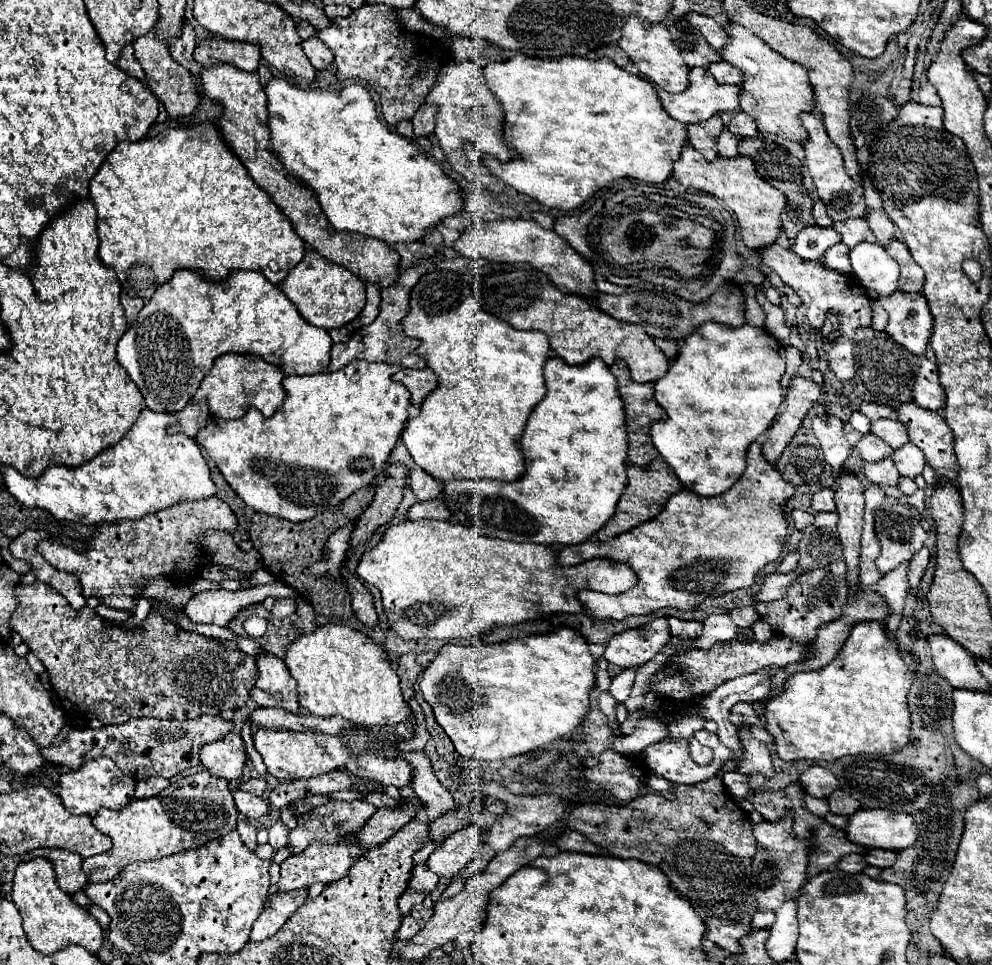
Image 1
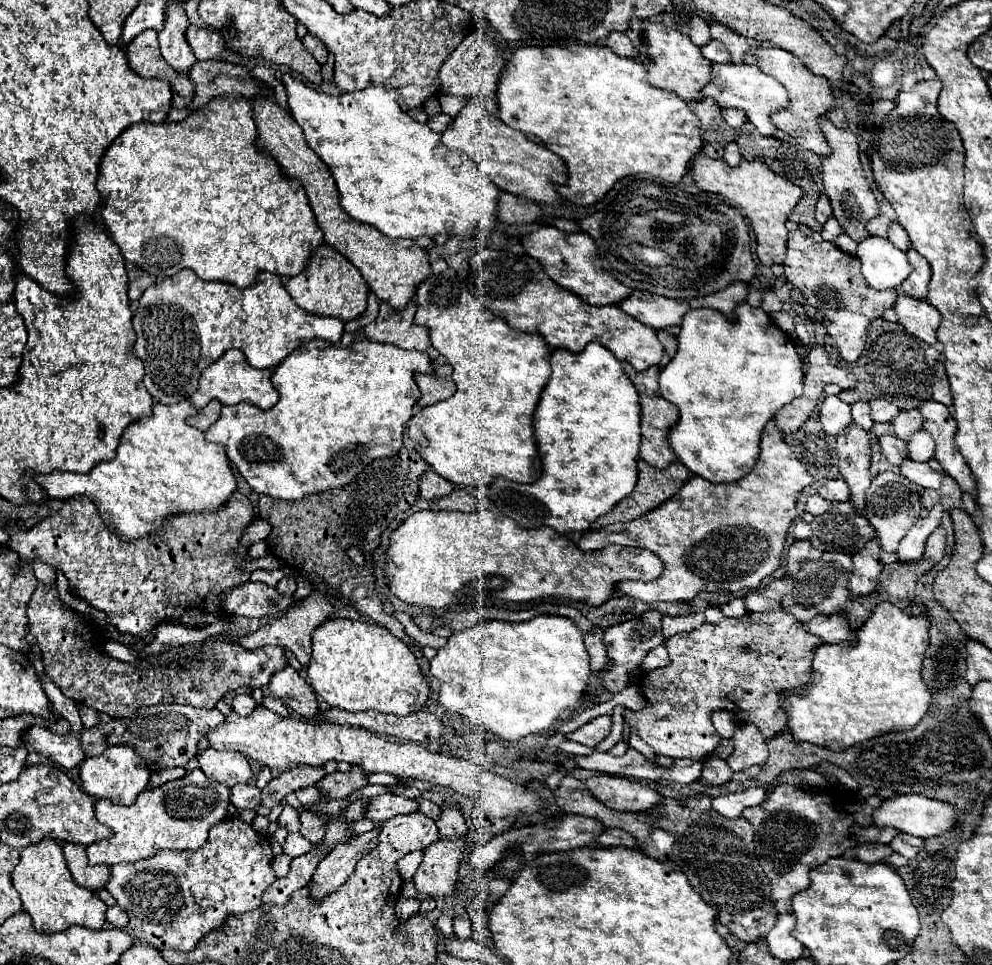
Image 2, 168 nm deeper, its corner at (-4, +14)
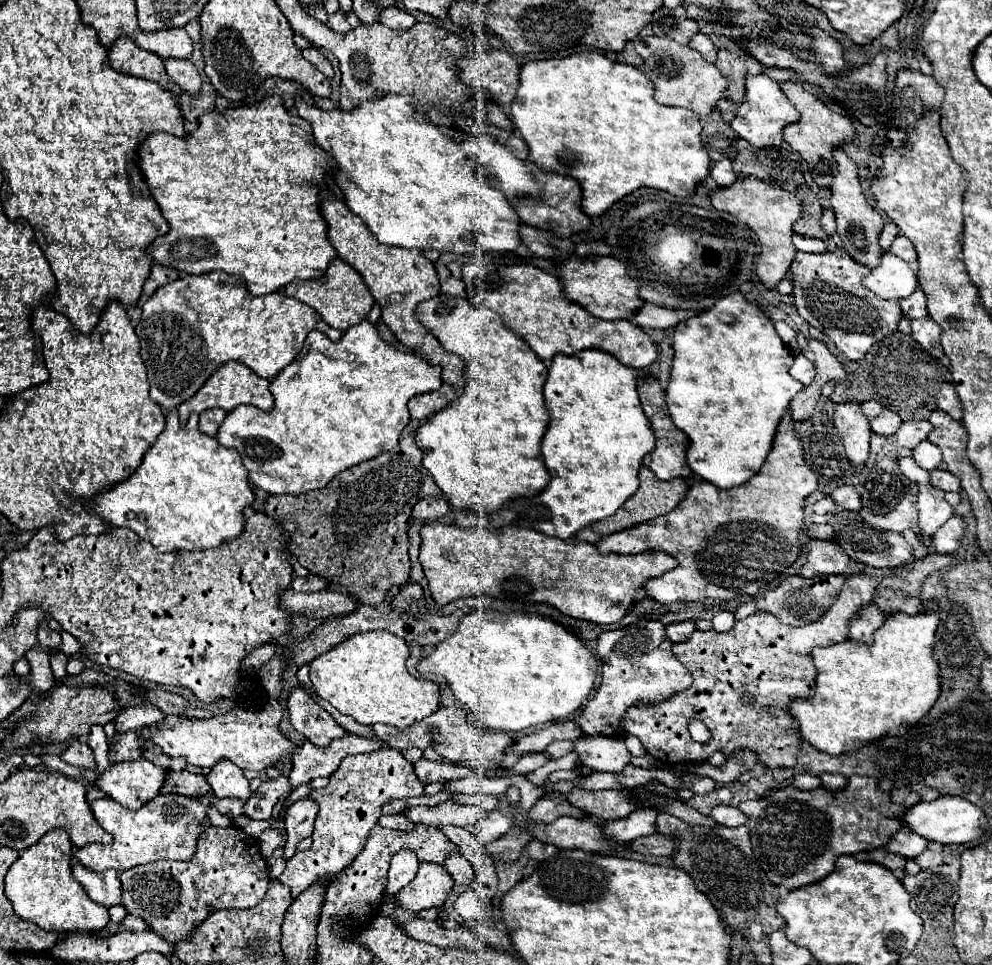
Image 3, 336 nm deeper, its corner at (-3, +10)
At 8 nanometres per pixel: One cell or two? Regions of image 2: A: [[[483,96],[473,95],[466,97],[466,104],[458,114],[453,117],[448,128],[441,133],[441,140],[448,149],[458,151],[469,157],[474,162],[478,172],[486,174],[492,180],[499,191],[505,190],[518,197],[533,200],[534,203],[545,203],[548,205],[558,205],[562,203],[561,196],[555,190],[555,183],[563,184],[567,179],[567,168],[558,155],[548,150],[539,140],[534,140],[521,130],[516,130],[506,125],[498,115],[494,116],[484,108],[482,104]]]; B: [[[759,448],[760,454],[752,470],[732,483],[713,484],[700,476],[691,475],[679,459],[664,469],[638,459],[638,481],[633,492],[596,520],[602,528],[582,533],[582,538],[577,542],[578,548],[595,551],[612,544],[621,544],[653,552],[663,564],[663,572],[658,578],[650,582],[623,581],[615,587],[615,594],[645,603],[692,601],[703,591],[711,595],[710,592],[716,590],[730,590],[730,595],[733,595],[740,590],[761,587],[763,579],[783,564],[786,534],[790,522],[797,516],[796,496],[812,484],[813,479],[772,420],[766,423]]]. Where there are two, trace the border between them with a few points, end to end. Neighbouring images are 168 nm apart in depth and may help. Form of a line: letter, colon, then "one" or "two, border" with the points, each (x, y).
A: one
B: two, border (691, 475), (674, 495), (655, 508), (631, 521), (612, 523), (602, 527)

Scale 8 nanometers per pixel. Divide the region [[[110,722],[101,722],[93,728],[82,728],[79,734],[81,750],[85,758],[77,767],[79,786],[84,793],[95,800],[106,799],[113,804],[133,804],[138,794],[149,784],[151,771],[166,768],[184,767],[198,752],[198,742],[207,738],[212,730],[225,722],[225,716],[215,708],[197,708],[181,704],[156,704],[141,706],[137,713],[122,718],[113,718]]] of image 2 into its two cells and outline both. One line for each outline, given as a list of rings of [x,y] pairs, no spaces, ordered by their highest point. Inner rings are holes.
[[[181,704],[141,706],[137,713],[101,722],[93,728],[82,728],[79,743],[85,757],[96,757],[109,746],[123,745],[136,753],[151,771],[184,767],[198,752],[198,742],[225,722],[225,716],[215,708],[197,708]]]
[[[114,745],[109,746],[99,756],[85,757],[76,772],[80,772],[77,780],[81,790],[95,800],[106,799],[113,804],[129,805],[148,787],[151,769],[147,768],[144,761],[141,761],[129,746]]]

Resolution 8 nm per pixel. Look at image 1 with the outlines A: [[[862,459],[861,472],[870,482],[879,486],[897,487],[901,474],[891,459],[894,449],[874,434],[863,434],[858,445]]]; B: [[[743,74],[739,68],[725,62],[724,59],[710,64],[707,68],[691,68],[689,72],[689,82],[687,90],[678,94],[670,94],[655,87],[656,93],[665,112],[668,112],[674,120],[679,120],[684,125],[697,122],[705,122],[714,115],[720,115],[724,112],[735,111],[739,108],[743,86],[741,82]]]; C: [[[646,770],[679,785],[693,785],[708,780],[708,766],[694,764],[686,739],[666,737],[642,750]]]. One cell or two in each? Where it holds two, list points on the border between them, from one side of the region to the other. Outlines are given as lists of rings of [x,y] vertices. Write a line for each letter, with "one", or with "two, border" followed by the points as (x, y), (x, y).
A: two, border (890, 457), (875, 461), (862, 461)
B: two, border (707, 68), (711, 75), (720, 83), (740, 85)
C: one

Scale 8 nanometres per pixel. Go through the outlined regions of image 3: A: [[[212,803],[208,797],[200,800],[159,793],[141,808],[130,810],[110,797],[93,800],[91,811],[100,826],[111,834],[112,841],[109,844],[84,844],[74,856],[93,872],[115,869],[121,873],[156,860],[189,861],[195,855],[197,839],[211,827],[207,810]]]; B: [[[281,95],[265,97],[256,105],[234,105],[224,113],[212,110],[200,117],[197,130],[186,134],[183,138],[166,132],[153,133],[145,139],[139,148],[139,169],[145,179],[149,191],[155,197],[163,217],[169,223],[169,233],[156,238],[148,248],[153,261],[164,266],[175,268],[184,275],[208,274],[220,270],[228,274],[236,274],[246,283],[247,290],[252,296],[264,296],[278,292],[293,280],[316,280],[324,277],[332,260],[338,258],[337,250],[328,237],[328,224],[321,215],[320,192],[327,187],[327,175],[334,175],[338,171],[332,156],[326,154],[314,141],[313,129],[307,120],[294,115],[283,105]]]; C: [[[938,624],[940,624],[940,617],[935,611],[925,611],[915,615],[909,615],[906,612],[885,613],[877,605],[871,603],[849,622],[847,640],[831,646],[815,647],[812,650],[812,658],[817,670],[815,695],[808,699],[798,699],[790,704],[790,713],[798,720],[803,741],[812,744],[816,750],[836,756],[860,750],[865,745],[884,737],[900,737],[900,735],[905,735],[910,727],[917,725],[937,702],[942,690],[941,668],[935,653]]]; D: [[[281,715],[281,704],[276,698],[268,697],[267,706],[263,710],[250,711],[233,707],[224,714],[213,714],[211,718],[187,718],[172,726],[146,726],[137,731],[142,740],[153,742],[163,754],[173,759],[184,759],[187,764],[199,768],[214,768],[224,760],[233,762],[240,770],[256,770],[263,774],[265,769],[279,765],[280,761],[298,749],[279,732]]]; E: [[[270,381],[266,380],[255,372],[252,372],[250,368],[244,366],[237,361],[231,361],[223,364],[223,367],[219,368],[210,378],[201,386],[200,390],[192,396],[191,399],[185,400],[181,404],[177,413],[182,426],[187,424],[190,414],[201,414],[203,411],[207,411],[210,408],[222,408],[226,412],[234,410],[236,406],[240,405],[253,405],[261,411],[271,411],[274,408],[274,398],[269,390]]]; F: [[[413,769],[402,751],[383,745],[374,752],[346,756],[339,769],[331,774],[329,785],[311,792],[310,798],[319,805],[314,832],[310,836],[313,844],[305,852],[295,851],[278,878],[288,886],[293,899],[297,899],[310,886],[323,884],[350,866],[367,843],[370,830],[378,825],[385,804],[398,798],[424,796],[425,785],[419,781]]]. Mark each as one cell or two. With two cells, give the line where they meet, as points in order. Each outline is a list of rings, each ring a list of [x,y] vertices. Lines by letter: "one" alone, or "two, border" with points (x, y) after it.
A: one
B: one
C: two, border (890, 613), (887, 619), (873, 633), (873, 638), (870, 642), (848, 639)
D: one
E: one
F: one

